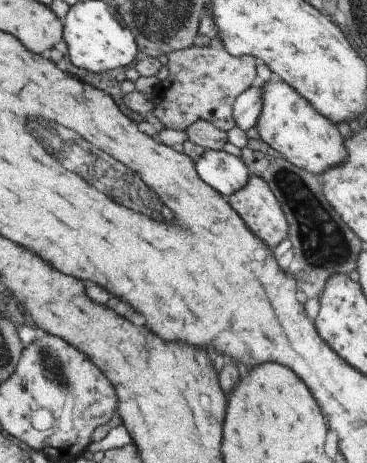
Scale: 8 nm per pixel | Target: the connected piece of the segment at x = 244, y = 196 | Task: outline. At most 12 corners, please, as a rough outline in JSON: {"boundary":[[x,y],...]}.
{"boundary":[[250,177],[226,198],[270,248],[289,235],[272,189]]}

